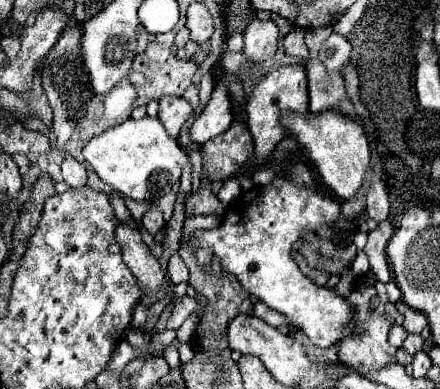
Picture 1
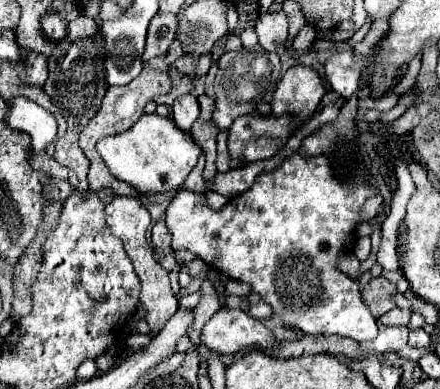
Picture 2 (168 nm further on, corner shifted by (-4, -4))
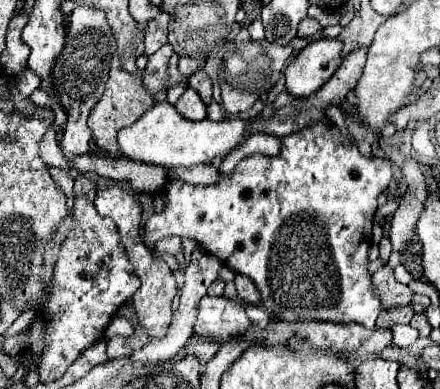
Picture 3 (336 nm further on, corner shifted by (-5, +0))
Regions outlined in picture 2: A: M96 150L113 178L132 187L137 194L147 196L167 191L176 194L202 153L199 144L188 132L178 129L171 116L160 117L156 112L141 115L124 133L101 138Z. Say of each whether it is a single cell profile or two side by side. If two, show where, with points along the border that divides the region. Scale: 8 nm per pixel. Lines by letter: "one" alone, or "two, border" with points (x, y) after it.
A: one

